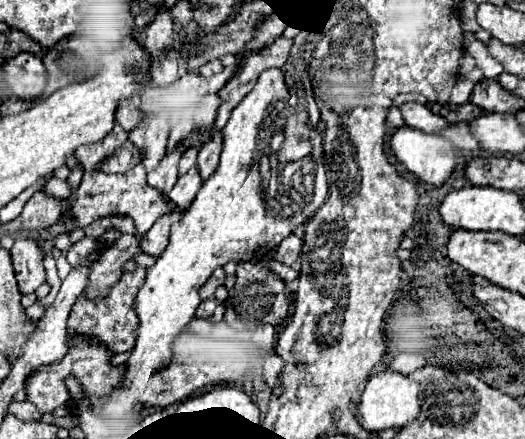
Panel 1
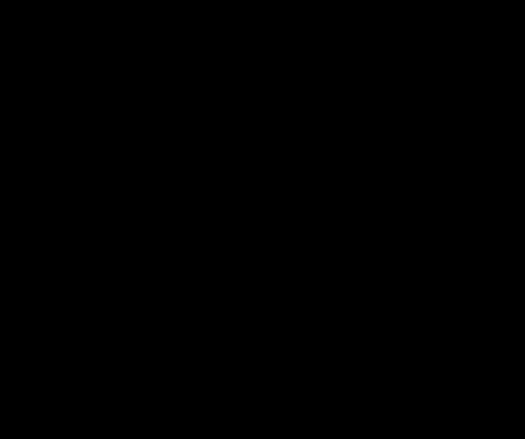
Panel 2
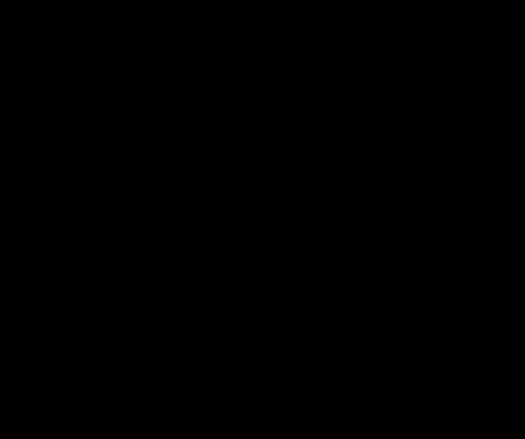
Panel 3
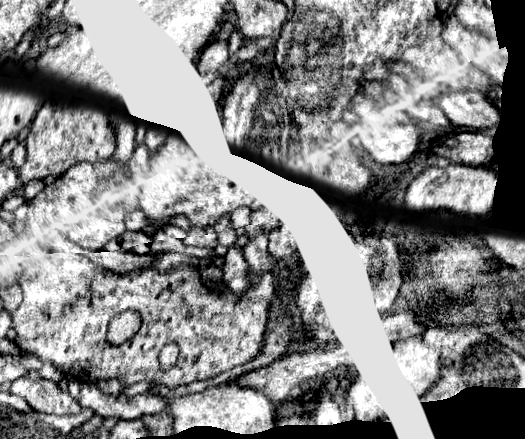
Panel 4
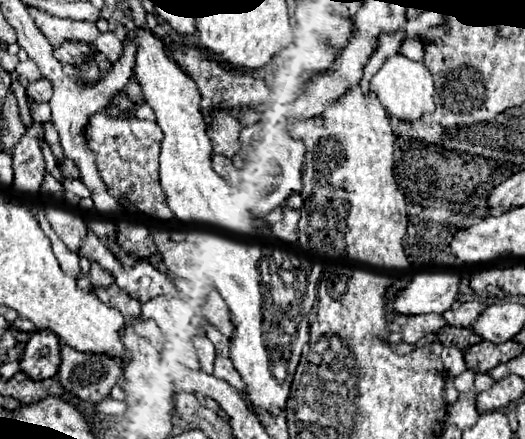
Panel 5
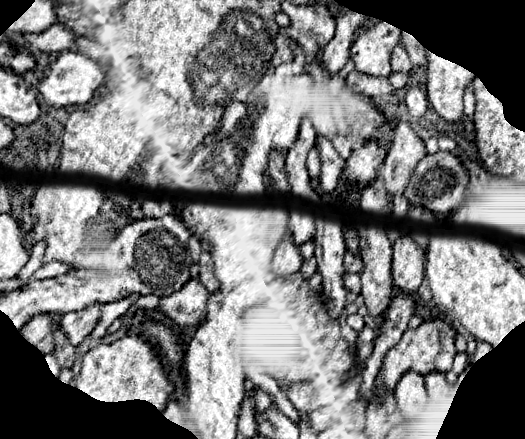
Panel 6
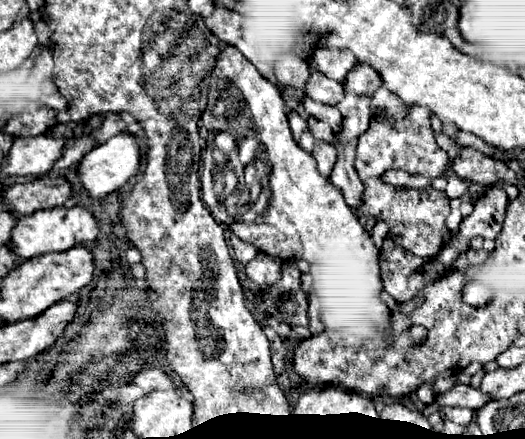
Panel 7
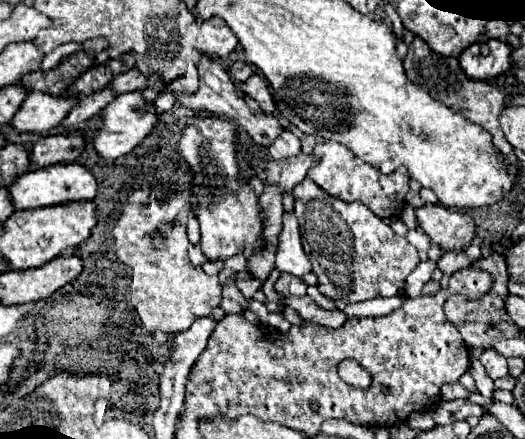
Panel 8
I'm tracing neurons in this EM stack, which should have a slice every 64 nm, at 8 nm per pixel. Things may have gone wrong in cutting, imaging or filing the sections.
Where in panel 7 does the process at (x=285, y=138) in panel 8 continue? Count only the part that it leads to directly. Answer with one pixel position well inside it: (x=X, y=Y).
(x=321, y=132)

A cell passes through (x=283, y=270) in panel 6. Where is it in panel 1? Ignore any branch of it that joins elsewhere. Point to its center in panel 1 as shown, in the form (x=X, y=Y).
(x=155, y=243)

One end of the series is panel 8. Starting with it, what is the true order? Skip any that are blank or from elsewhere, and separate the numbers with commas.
8, 4, 7, 1, 5, 6

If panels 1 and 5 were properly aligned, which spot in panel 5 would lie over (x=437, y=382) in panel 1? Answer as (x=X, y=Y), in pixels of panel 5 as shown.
(x=450, y=108)

